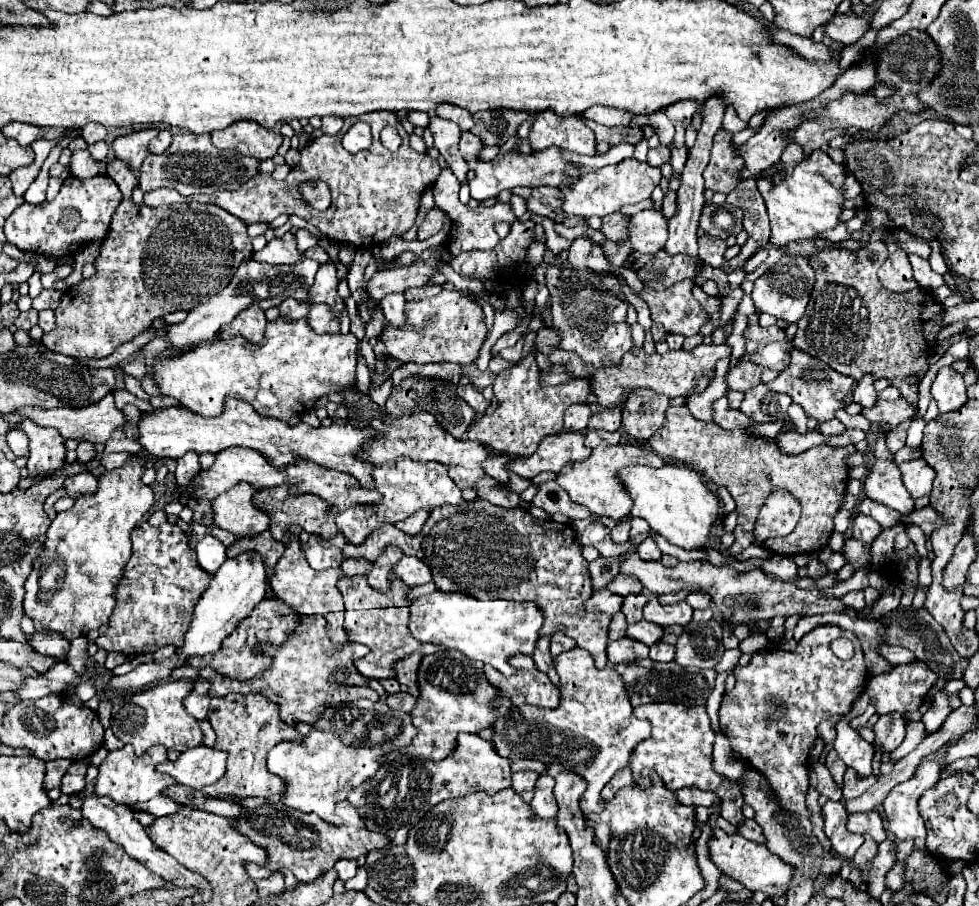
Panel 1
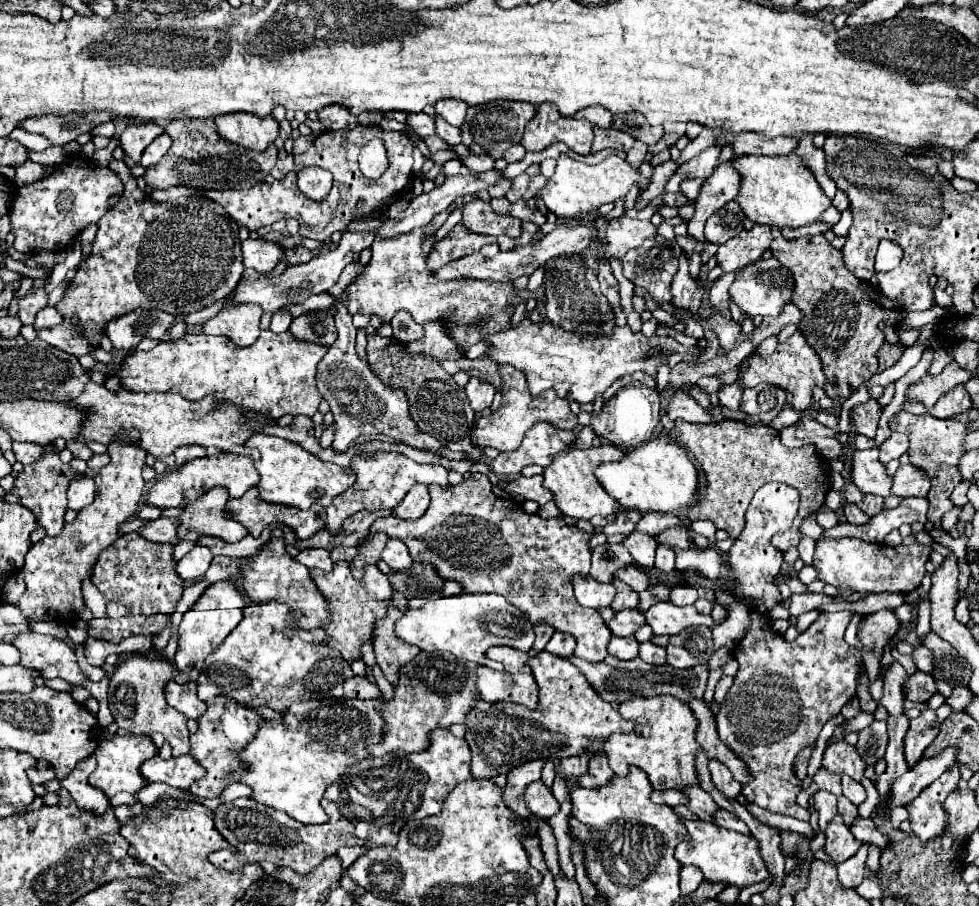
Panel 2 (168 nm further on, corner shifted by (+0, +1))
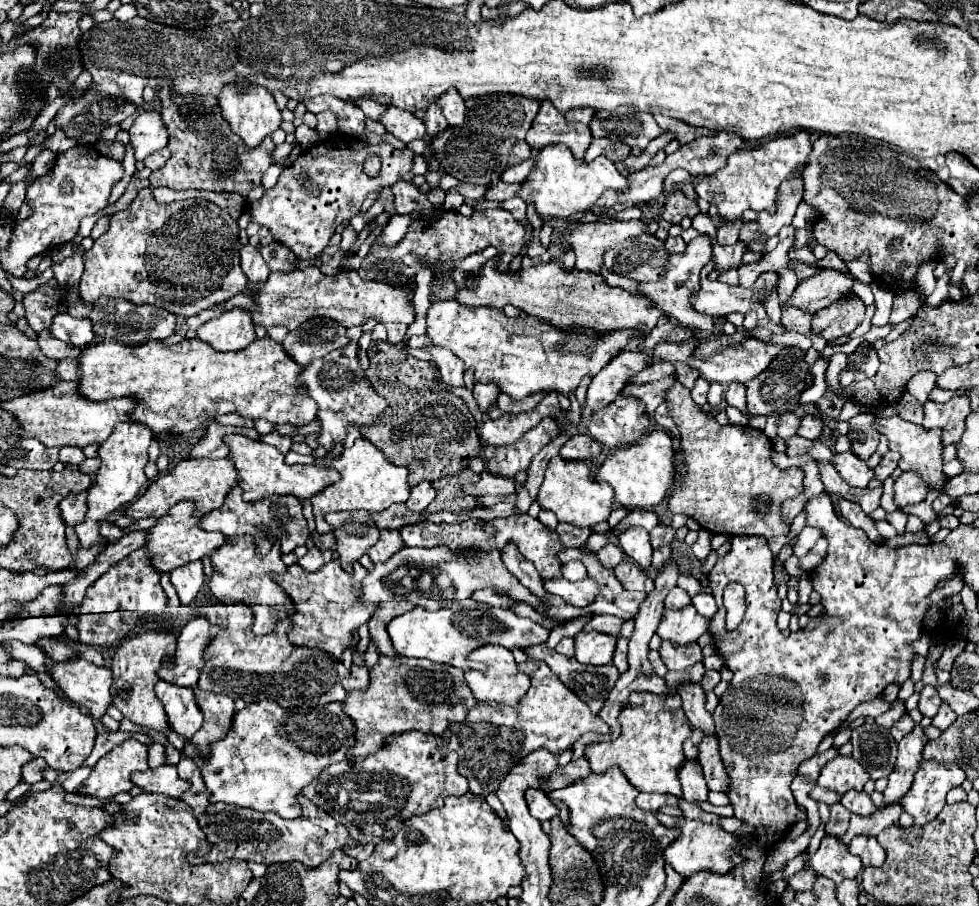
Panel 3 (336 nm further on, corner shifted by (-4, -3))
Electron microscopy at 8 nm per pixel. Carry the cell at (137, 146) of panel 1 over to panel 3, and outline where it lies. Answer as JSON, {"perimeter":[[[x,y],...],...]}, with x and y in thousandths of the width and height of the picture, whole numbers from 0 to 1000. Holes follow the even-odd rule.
{"perimeter":[[[146,123],[132,142],[132,149],[140,178],[146,178],[171,160],[171,142],[158,123]]]}

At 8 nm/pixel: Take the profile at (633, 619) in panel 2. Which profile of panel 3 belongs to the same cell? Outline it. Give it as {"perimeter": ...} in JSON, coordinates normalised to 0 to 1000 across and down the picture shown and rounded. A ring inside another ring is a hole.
{"perimeter":[[[608,679],[598,692],[596,696],[604,694],[604,696],[612,696],[612,699],[622,699],[622,701],[628,701],[632,703],[634,699],[634,692],[636,692],[638,683],[634,681],[628,681],[628,679]]]}

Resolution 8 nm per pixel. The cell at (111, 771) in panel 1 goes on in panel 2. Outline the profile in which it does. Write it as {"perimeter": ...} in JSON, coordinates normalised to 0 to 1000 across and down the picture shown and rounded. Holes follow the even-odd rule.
{"perimeter":[[[117,811],[111,818],[103,818],[101,827],[97,829],[99,836],[99,849],[91,855],[91,866],[103,871],[109,880],[115,880],[122,873],[130,873],[130,875],[140,875],[142,871],[148,869],[148,860],[142,853],[142,844],[150,838],[154,838],[156,833],[160,833],[158,822],[154,820],[152,813],[148,811]]]}

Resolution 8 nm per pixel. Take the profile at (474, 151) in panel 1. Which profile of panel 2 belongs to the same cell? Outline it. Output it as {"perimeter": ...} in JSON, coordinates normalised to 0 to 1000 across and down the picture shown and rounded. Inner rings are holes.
{"perimeter":[[[444,127],[444,142],[446,142],[446,149],[455,156],[455,158],[471,158],[471,142],[469,140],[463,140],[459,138],[457,134],[453,134],[453,129],[446,129]]]}

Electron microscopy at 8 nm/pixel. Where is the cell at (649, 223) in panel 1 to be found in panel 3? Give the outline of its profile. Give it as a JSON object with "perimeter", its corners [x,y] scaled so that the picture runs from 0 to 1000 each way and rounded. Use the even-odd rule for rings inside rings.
{"perimeter":[[[630,244],[630,246],[596,246],[577,255],[575,268],[579,268],[587,281],[587,295],[591,299],[614,301],[616,281],[620,275],[628,275],[636,266],[661,257],[659,244]]]}

